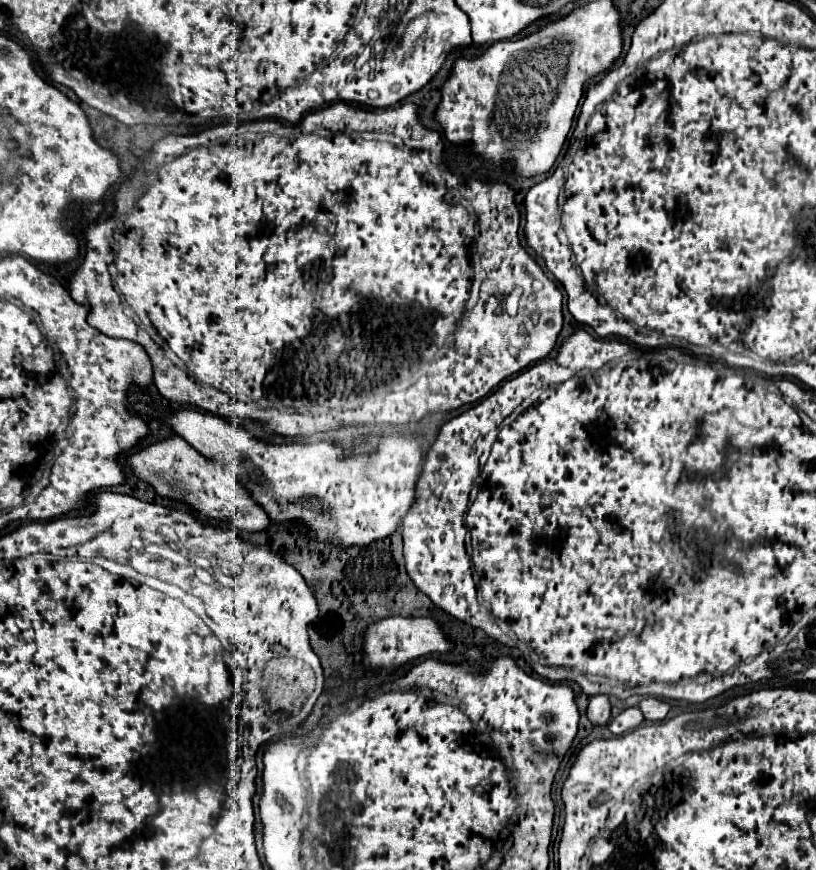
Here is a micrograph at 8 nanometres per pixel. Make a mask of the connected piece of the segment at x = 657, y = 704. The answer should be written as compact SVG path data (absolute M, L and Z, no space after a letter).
M649 696L649 698L643 698L639 702L639 710L643 712L647 722L661 722L661 720L665 720L665 716L669 712L669 704L659 700L659 698Z

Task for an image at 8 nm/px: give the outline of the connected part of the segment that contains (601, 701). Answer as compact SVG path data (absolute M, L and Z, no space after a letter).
M593 696L589 702L589 708L587 708L587 718L597 726L605 726L611 718L609 696Z

